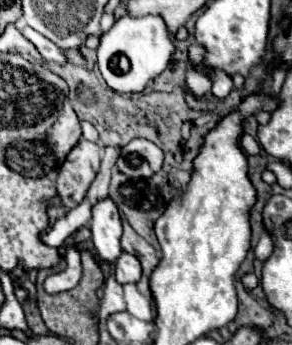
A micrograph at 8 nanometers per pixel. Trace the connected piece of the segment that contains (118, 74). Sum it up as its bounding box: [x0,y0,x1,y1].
[97,16,175,92]

